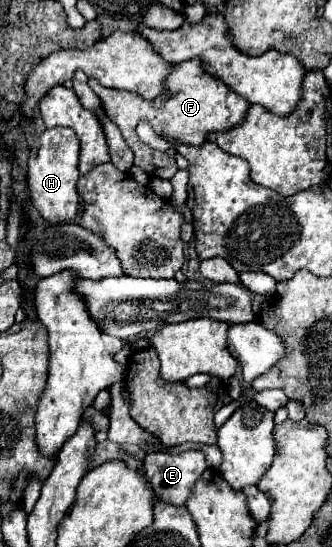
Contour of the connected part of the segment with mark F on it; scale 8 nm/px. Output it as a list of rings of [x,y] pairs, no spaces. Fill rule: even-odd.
[[[187,60],[187,62],[171,66],[169,78],[165,80],[165,92],[167,92],[165,100],[145,100],[139,94],[103,88],[103,86],[99,86],[97,80],[89,80],[89,86],[101,98],[105,114],[119,126],[125,142],[133,150],[135,166],[143,168],[149,176],[157,176],[157,178],[171,178],[177,172],[175,150],[169,148],[169,150],[161,152],[161,150],[153,150],[147,144],[143,144],[139,140],[139,136],[135,134],[135,128],[141,120],[147,120],[159,136],[169,138],[177,144],[194,146],[203,144],[207,140],[209,132],[229,130],[229,128],[233,128],[245,120],[243,118],[243,100],[245,98],[231,92],[221,80],[209,76],[203,70],[201,62],[197,62],[197,60]]]

